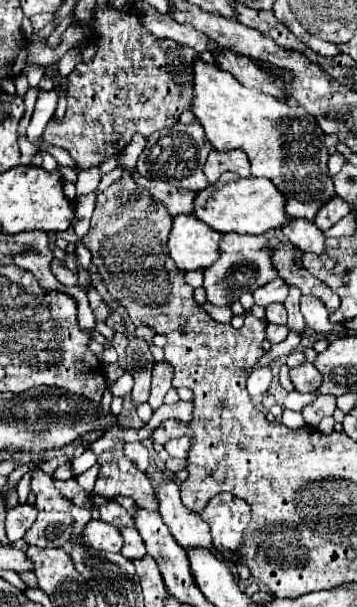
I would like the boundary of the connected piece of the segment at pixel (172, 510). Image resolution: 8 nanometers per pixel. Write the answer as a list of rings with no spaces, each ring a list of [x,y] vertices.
[[[165,479],[157,485],[155,497],[159,501],[159,513],[169,525],[175,541],[181,547],[207,547],[213,549],[209,525],[201,519],[199,513],[183,505],[179,497],[179,485],[173,479]]]

